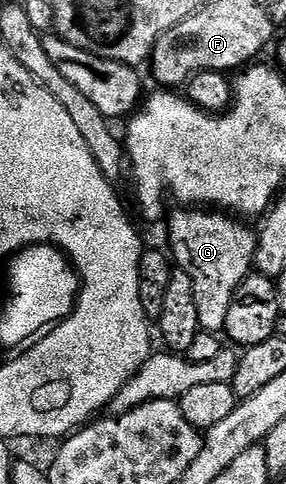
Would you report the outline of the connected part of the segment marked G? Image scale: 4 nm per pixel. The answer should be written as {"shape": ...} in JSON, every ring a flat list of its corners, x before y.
{"shape":[[184,206,167,217,168,244,171,259,179,271,190,274,194,282,194,302,198,302,198,322,205,332,217,334,224,332,226,314,230,310,230,302,238,290,241,282,253,271,256,262,257,233,247,228,245,221,240,218,233,219,231,215,220,210,205,210,200,206]]}

